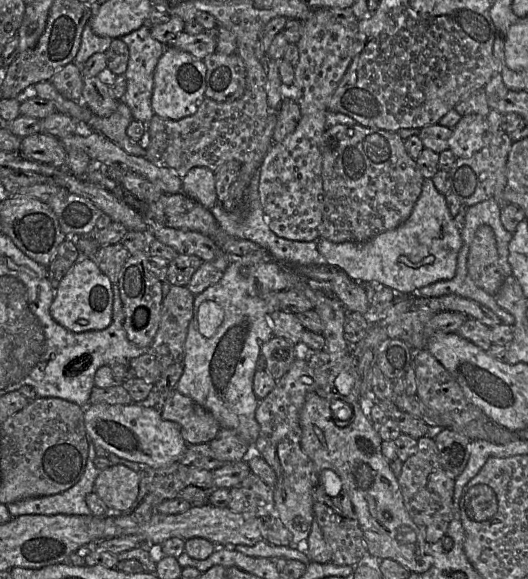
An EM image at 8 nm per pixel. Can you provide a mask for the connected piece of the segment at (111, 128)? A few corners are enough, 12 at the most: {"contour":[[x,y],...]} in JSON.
{"contour":[[119,102],[109,117],[93,115],[84,130],[102,134],[131,155],[145,150],[127,135],[133,117]]}

